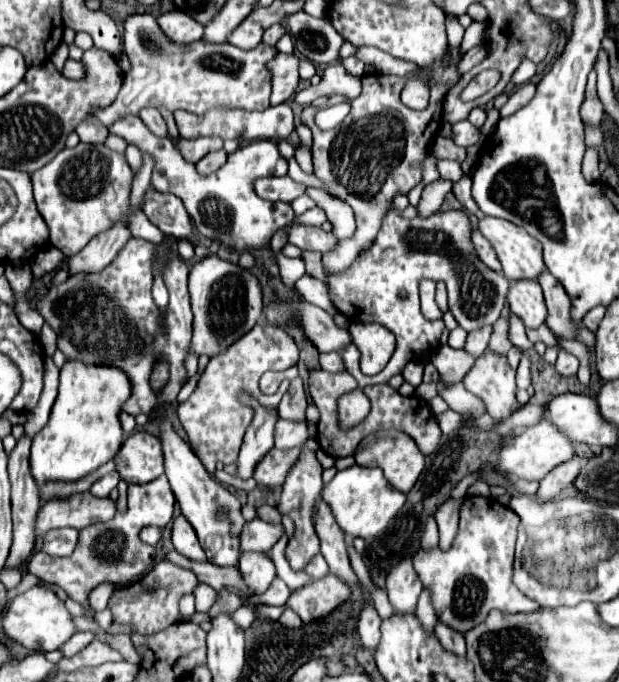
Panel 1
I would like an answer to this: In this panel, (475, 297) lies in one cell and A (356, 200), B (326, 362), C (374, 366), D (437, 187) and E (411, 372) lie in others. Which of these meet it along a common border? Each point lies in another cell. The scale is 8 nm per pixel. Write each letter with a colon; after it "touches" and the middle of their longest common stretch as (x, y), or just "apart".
A: touches (358, 252)
B: touches (341, 360)
C: touches (360, 353)
D: touches (429, 215)
E: touches (410, 361)

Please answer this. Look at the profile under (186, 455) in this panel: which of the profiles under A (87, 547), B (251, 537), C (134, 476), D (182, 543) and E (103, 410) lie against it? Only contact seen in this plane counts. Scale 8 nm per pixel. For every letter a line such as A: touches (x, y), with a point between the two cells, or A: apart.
A: touches (171, 488)
B: touches (240, 536)
C: touches (162, 454)
D: touches (196, 536)
E: apart

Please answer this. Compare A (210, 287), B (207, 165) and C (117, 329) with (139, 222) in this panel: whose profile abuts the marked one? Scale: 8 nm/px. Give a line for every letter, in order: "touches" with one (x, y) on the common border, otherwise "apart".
A: apart
B: apart
C: touches (145, 239)

